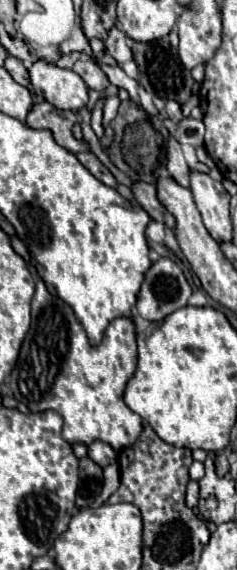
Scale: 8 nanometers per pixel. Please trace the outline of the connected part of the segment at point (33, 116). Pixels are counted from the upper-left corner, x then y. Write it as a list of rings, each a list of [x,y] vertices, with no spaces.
[[[35,102],[33,108],[29,110],[25,124],[29,128],[37,128],[37,130],[49,130],[55,138],[55,142],[67,150],[71,150],[73,154],[77,152],[87,152],[89,146],[81,140],[75,140],[71,134],[73,124],[77,122],[75,112],[69,110],[59,110],[53,108],[49,102]]]

